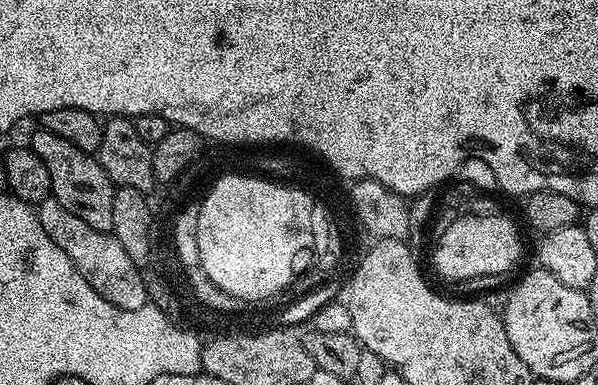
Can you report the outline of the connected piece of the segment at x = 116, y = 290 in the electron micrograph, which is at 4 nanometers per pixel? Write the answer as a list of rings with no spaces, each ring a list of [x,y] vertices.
[[[52,196],[38,202],[37,212],[41,227],[45,227],[45,235],[49,235],[65,255],[69,255],[79,274],[87,280],[89,287],[93,287],[93,291],[97,291],[97,295],[122,309],[140,309],[149,303],[140,266],[129,259],[125,247],[121,247],[114,235],[89,227],[85,219],[77,219],[73,211],[65,211],[65,207],[61,207],[61,203]]]

